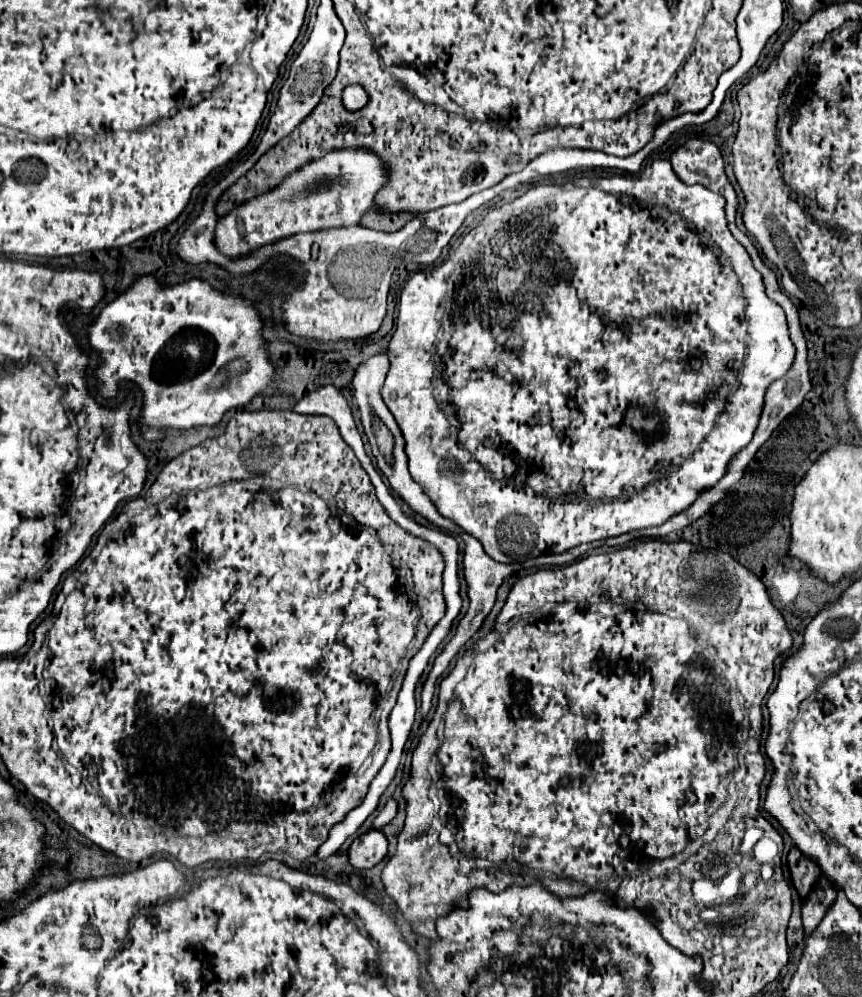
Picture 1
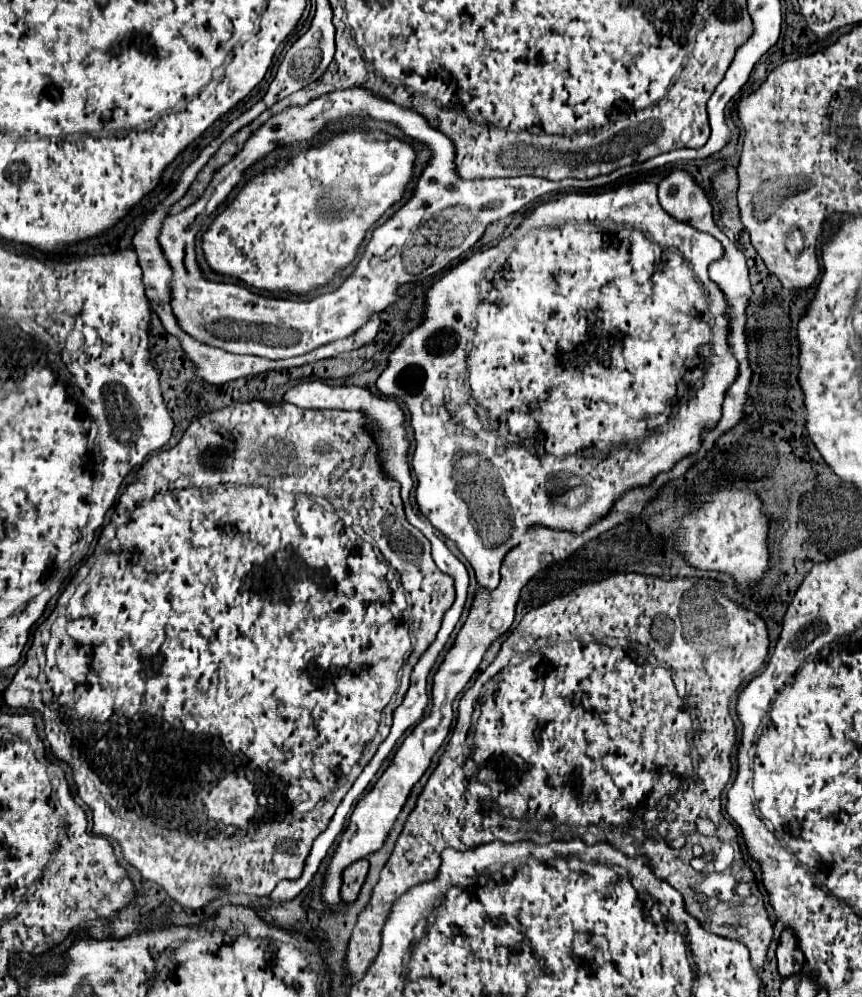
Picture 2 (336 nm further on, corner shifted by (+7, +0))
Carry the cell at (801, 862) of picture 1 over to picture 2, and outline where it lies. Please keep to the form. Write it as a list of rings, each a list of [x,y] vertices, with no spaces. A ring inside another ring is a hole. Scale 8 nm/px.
[[[785,928],[781,938],[779,938],[779,946],[777,946],[777,962],[779,962],[779,974],[781,976],[791,976],[801,972],[803,968],[803,952],[797,944],[797,936],[791,928]]]

